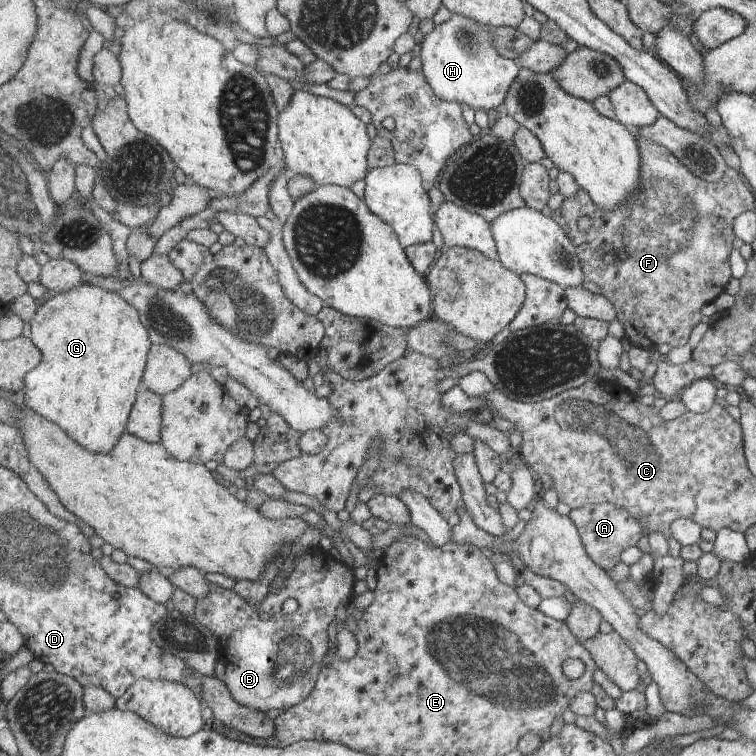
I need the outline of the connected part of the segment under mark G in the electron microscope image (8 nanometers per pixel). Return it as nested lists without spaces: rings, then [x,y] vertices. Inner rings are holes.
[[[90,283],[81,284],[73,290],[58,293],[39,307],[31,322],[31,338],[43,352],[43,360],[25,376],[25,388],[20,398],[24,405],[63,428],[83,448],[111,452],[121,434],[128,430],[153,346],[140,312],[124,292],[106,290]]]

